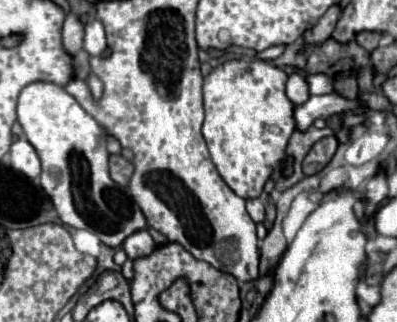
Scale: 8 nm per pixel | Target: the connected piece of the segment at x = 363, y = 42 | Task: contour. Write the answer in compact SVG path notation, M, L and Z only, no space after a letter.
M361 31L359 35L355 35L355 41L369 53L377 47L379 39L381 39L381 33L375 33L375 31Z

